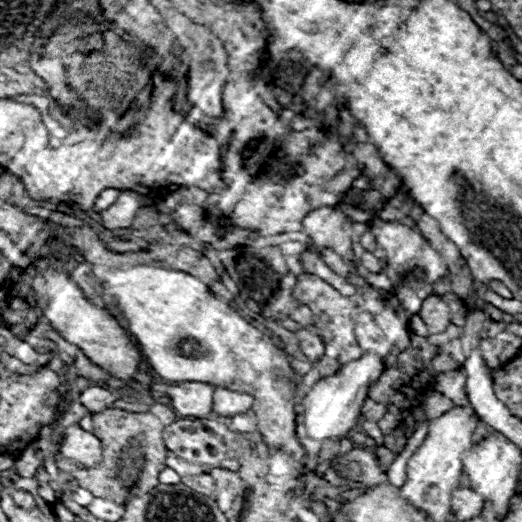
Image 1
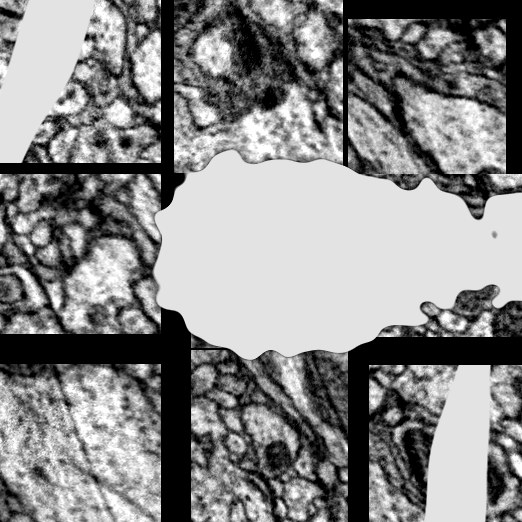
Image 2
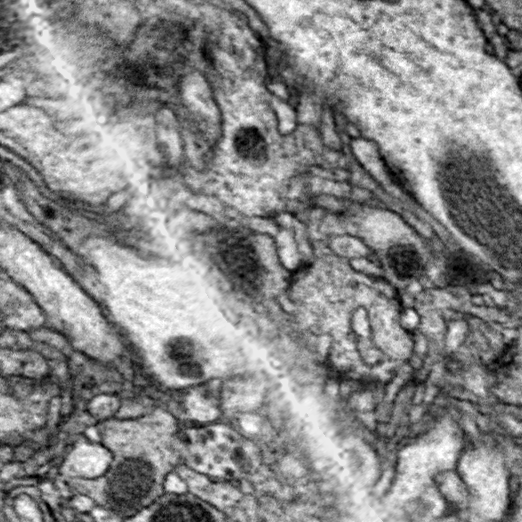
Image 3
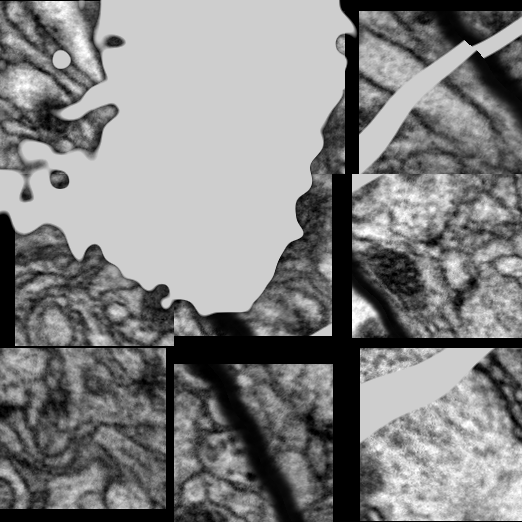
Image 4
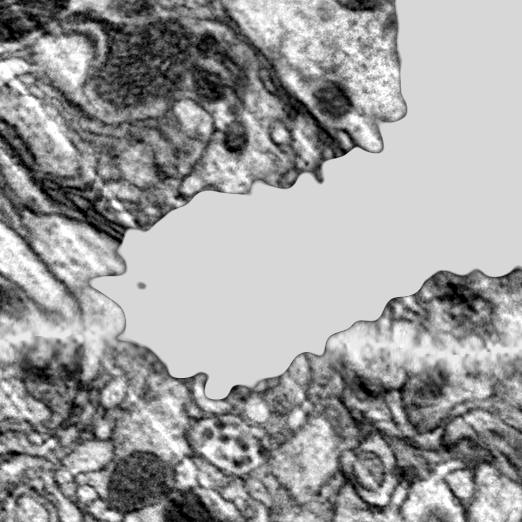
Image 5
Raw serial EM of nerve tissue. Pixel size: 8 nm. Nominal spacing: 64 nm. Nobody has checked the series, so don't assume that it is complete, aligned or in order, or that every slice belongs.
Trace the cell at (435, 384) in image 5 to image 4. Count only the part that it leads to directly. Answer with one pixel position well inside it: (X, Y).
(132, 406)

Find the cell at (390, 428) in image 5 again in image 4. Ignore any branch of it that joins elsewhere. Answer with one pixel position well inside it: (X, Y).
(59, 443)

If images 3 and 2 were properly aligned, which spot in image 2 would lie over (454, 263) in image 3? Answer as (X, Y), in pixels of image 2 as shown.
(317, 452)

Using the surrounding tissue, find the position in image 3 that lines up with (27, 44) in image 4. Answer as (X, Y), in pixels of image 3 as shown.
(374, 183)

